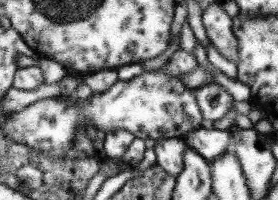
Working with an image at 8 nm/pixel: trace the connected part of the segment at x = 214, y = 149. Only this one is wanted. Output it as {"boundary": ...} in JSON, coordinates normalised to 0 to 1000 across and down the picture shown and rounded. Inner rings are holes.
{"boundary":[[[719,635],[673,665],[658,695],[680,740],[694,740],[716,780],[730,780],[759,820],[817,770],[831,680],[820,655]]]}

